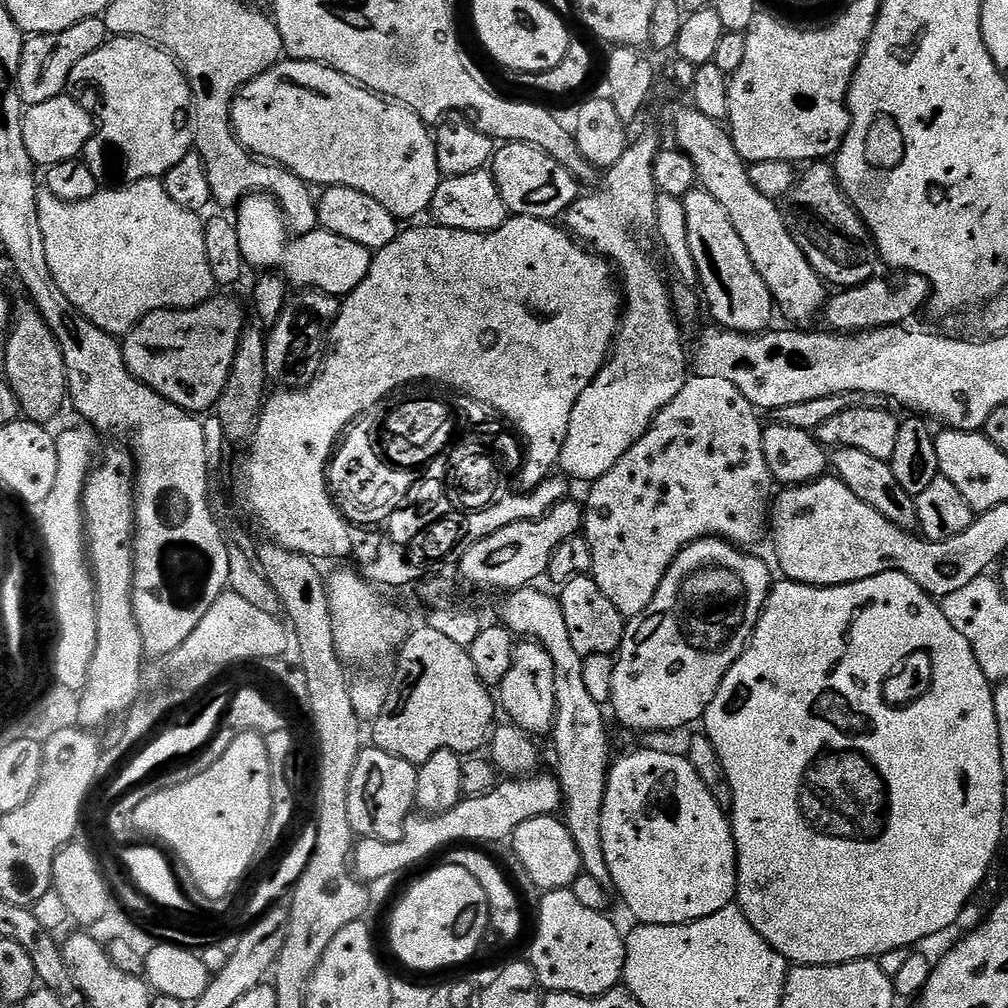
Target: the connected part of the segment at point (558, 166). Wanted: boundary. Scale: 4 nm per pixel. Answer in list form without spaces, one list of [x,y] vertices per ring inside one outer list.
[[[510,140],[501,143],[495,149],[490,161],[490,171],[492,177],[496,179],[498,190],[502,194],[504,203],[516,214],[539,214],[544,218],[556,218],[556,215],[567,213],[568,207],[576,201],[576,197],[581,195],[582,184],[573,176],[562,162],[558,162],[546,152],[546,150],[531,144],[528,141]]]

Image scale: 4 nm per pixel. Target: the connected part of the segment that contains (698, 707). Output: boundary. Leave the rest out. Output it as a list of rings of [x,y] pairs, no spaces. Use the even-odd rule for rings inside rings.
[[[709,538],[695,540],[690,546],[686,546],[676,555],[674,562],[666,570],[650,606],[645,610],[643,619],[639,621],[640,629],[636,633],[625,635],[615,657],[614,682],[612,683],[612,698],[610,708],[616,711],[616,716],[628,728],[636,732],[672,732],[675,728],[684,728],[703,717],[704,711],[710,706],[714,694],[718,694],[724,675],[730,670],[730,666],[748,649],[748,642],[752,638],[752,632],[756,623],[760,620],[760,612],[768,600],[768,594],[772,591],[774,577],[768,573],[768,568],[756,556],[747,556],[747,551],[741,550],[735,544],[729,544],[726,540]]]

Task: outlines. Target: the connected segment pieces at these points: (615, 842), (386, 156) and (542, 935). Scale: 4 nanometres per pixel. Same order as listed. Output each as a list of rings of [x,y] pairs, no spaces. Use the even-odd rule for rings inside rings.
[[[632,752],[613,763],[608,770],[608,785],[604,795],[604,850],[613,885],[632,879],[640,884],[637,892],[628,896],[628,908],[641,925],[689,924],[717,914],[737,899],[736,882],[738,861],[736,840],[732,836],[732,822],[721,801],[710,794],[706,782],[698,778],[687,755],[675,756],[672,752]],[[632,848],[640,856],[627,868],[620,864],[620,852]]]
[[[284,58],[251,77],[235,93],[230,123],[240,145],[253,157],[277,160],[284,164],[280,166],[312,186],[344,184],[364,192],[397,218],[420,216],[423,212],[425,215],[442,179],[433,133],[415,110],[314,60]]]
[[[556,888],[541,895],[540,917],[536,920],[530,963],[541,989],[589,998],[605,996],[624,979],[625,937],[620,934],[607,936],[611,918],[584,904],[575,904],[574,893],[572,888]]]

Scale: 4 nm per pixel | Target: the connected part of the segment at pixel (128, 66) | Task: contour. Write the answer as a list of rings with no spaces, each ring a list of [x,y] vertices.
[[[141,36],[109,38],[89,56],[81,56],[73,64],[71,75],[85,76],[86,79],[93,80],[104,99],[104,109],[101,110],[100,116],[98,112],[98,127],[94,132],[96,152],[89,151],[86,156],[86,162],[96,175],[97,181],[131,182],[141,178],[160,178],[176,161],[189,155],[194,144],[190,127],[192,86],[169,49],[144,40]]]

